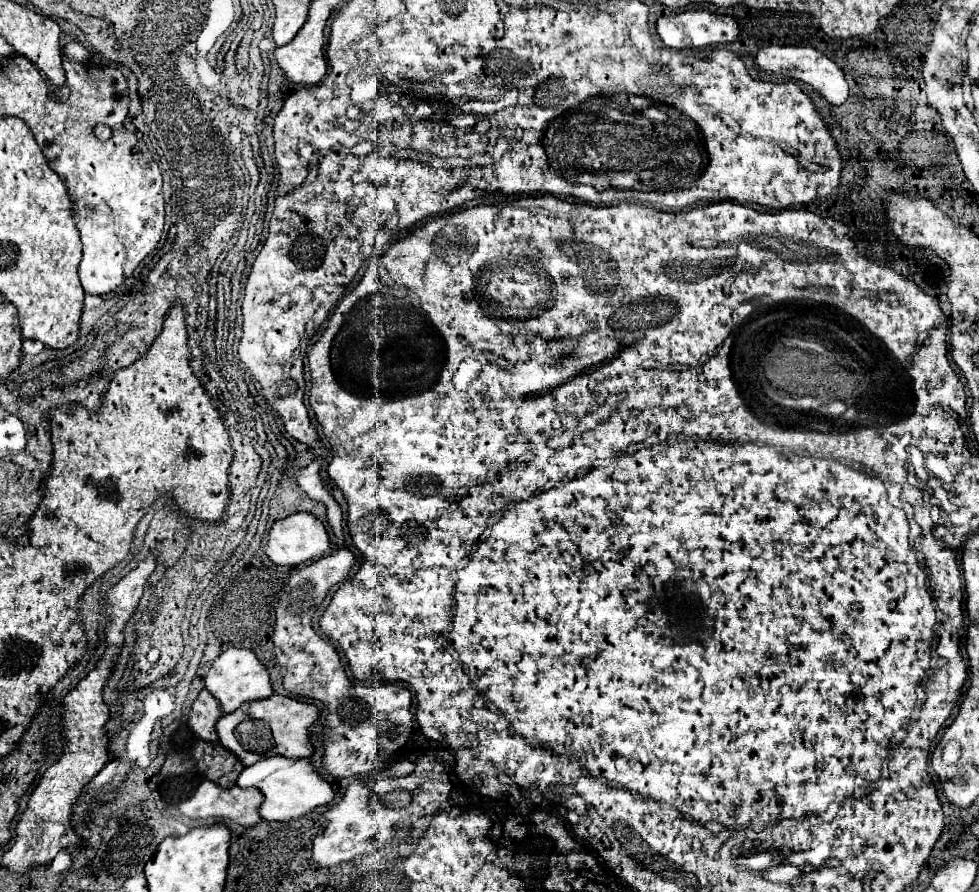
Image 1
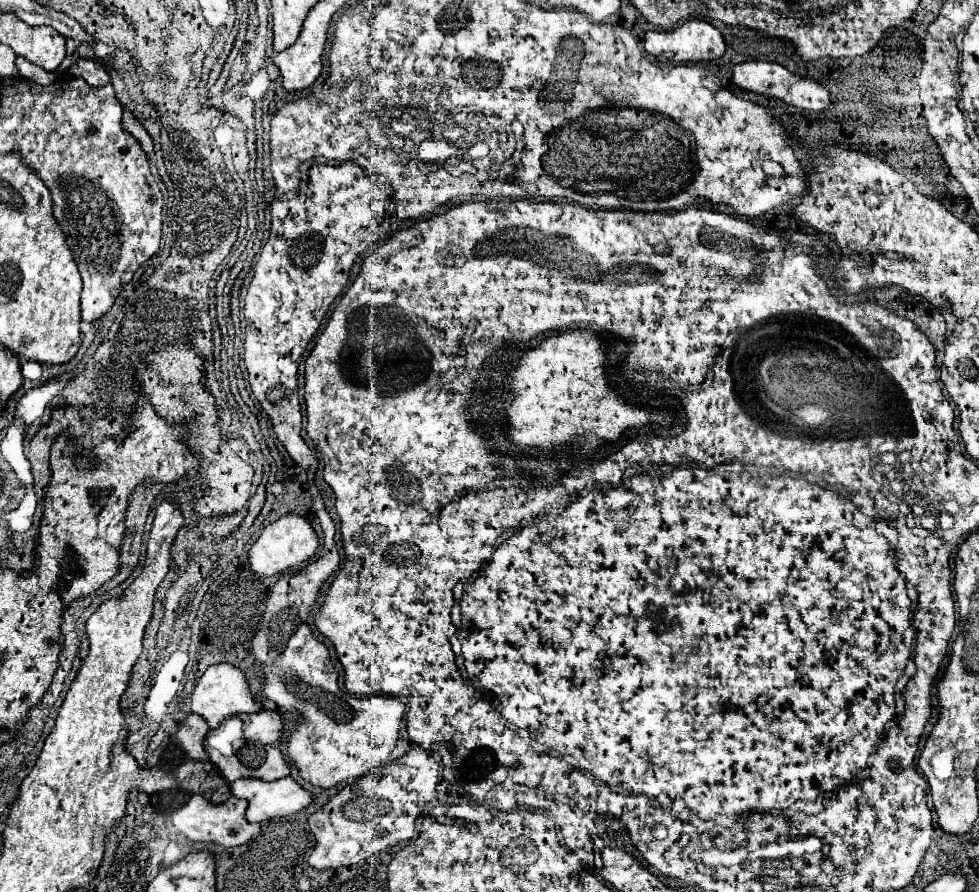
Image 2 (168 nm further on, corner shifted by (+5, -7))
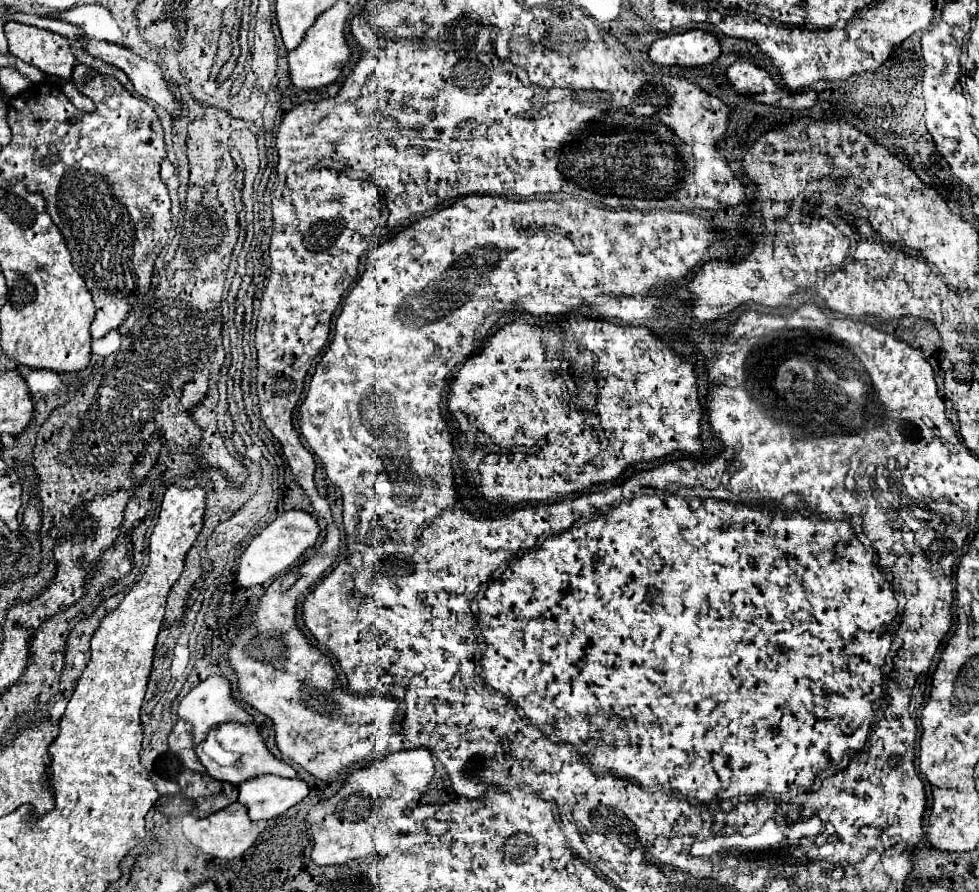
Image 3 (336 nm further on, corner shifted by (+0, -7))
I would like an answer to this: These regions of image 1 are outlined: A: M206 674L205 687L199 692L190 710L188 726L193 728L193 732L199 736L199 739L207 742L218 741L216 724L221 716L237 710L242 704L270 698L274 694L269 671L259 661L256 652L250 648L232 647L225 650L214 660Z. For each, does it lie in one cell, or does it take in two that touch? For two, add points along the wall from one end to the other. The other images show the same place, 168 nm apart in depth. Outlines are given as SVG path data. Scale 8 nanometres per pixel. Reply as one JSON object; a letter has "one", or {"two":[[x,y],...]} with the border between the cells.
{"A":{"two":[[204,688],[218,701],[224,713]]}}

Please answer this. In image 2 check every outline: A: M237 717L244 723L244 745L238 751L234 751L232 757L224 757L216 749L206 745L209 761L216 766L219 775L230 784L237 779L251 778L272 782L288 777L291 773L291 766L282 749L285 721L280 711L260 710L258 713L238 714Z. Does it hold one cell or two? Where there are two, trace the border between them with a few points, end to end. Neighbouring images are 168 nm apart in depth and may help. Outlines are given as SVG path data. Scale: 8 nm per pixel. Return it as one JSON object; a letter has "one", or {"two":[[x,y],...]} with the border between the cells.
{"A":"one"}

